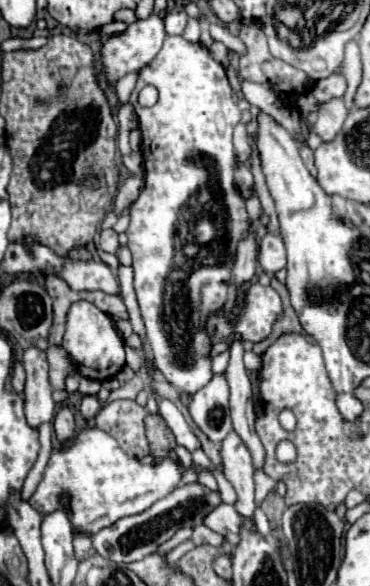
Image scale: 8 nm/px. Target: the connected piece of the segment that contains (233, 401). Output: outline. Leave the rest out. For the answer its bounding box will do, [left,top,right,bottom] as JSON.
[226,338,264,468]

